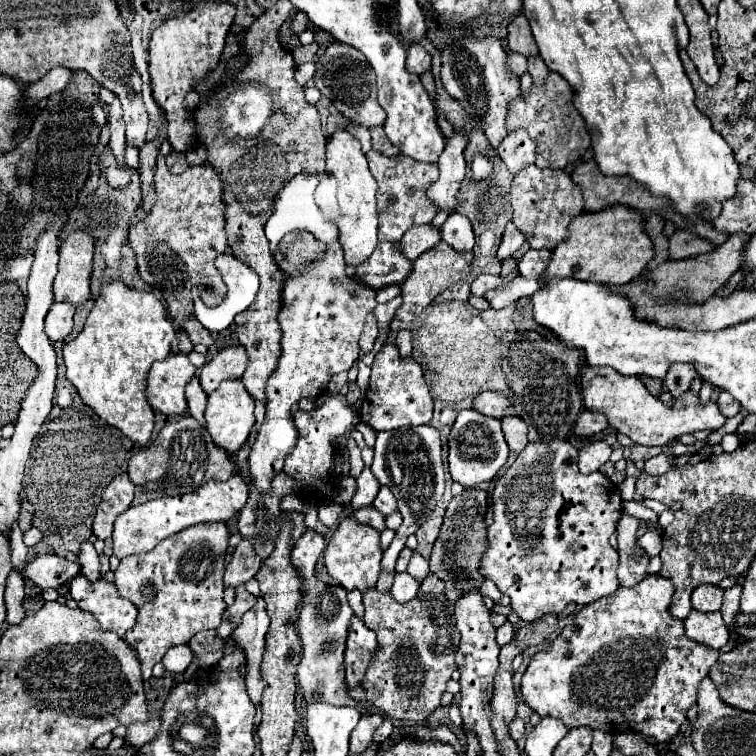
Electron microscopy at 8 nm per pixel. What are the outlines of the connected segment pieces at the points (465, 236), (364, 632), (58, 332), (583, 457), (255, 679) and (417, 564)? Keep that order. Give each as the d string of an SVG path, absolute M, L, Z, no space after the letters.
M454 213L446 219L446 223L440 227L440 235L456 251L472 251L472 247L474 247L472 225L460 213Z
M354 617L350 635L346 641L346 683L348 687L358 687L364 679L368 663L376 657L376 635L364 625L362 619Z
M54 303L46 317L46 329L44 329L46 335L52 341L66 339L72 331L72 317L74 317L74 307L70 303Z
M594 441L594 443L586 445L586 447L582 447L580 457L578 457L580 473L588 475L588 473L598 471L610 459L610 453L612 453L612 449L604 441Z
M258 597L256 605L244 613L242 621L232 631L234 645L238 649L242 649L246 655L244 679L246 679L248 697L254 703L254 707L260 705L262 691L264 691L264 683L260 677L260 663L262 663L262 655L264 655L266 631L268 631L268 613L264 607L264 599Z
M414 553L412 559L410 559L410 565L408 565L408 573L410 573L416 581L424 581L424 579L428 577L428 561L426 561L422 555Z

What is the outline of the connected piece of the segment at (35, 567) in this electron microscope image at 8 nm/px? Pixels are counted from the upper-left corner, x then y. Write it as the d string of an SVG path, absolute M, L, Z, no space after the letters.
M40 555L26 565L24 573L40 589L58 589L80 575L80 565L58 555Z

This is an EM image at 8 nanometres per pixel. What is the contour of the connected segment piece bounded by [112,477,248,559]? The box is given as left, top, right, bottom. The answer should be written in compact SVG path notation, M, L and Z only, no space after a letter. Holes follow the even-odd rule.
M230 477L224 483L222 481L204 483L194 493L186 493L180 497L162 497L162 499L154 499L150 503L138 505L138 507L130 507L122 515L118 515L118 519L114 523L114 535L112 535L114 555L118 559L124 559L134 553L152 551L158 541L170 537L190 525L196 525L196 523L228 521L232 515L236 515L246 505L246 499L248 499L246 481L242 477ZM230 511L232 511L232 515L230 515Z

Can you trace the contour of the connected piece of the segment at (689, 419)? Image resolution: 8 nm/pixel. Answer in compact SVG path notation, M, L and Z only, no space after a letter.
M582 367L582 401L584 409L600 411L606 415L608 423L618 431L628 435L634 443L640 445L668 445L676 441L680 435L696 433L704 429L720 429L726 421L722 417L720 407L714 401L700 401L700 395L686 391L682 397L674 399L672 405L664 405L658 397L650 395L642 385L640 377L624 377L618 371L610 371L608 367Z

